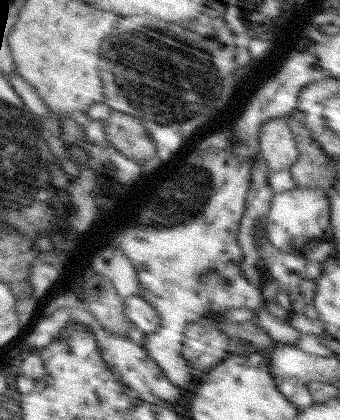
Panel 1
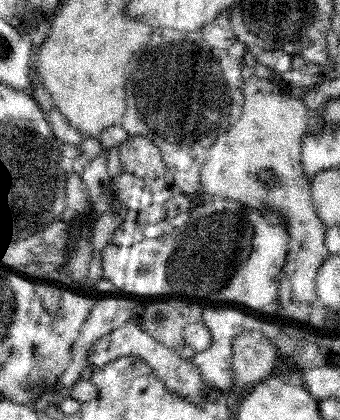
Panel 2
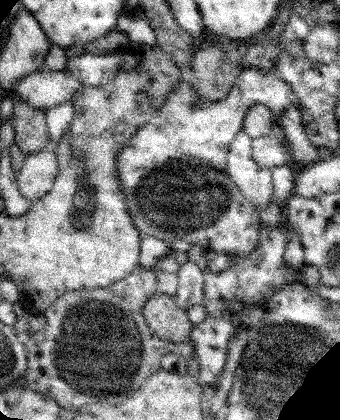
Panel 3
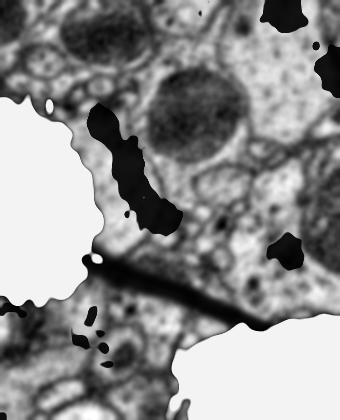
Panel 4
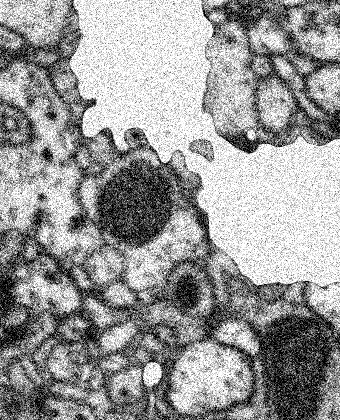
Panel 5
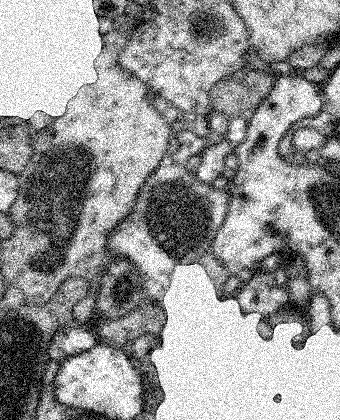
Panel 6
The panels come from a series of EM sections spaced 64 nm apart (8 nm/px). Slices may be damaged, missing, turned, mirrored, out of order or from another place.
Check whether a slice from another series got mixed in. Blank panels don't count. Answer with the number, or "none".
none

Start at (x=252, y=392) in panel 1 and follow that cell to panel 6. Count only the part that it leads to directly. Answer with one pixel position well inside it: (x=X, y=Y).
(x=102, y=382)

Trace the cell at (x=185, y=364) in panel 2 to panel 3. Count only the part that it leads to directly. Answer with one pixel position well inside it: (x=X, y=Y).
(x=300, y=150)

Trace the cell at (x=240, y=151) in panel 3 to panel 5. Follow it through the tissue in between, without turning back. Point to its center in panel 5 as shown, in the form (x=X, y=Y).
(x=34, y=187)

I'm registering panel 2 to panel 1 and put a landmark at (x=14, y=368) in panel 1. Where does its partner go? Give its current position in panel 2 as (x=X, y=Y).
(x=57, y=389)

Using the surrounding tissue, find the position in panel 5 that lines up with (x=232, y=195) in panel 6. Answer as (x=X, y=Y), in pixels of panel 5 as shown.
(x=79, y=181)

